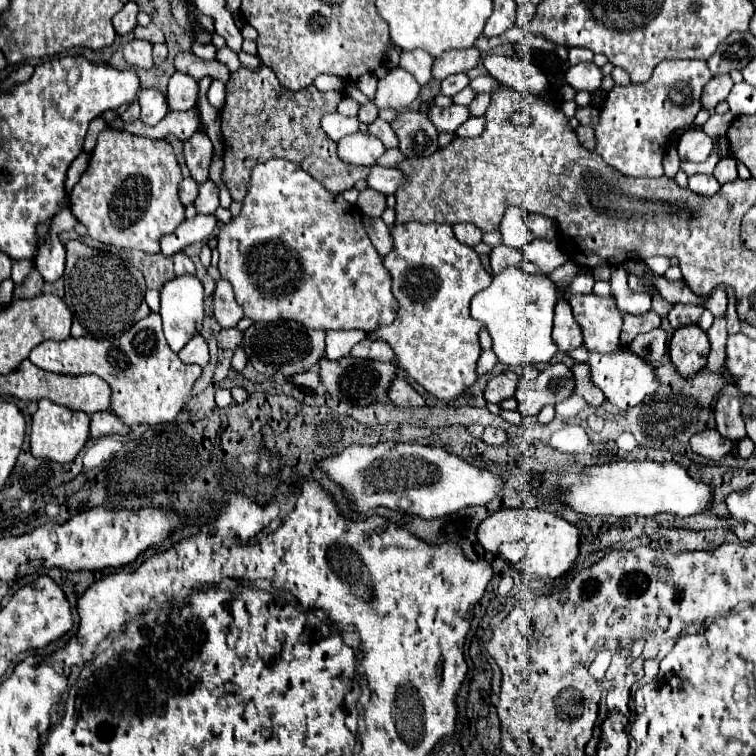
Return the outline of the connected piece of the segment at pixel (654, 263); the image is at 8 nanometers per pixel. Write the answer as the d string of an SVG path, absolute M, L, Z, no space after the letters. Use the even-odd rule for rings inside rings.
M653 256L653 258L645 258L643 260L653 272L657 272L657 274L665 274L665 270L671 266L669 264L669 258L665 258L665 256Z

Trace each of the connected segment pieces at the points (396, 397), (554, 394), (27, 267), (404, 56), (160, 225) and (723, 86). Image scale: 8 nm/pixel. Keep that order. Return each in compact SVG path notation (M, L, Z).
M397 376L393 380L389 398L397 406L425 406L425 398L403 376Z
M551 364L539 372L535 380L521 378L515 398L521 416L537 416L541 406L559 404L573 392L573 376L565 364Z
M11 260L11 264L13 264L13 274L11 274L11 278L13 278L13 282L23 282L25 278L27 278L27 274L31 272L31 268L33 268L33 264L31 264L31 260Z
M403 50L401 52L399 66L411 72L421 86L425 86L431 80L431 64L433 64L433 56L427 54L425 50L411 50L411 52Z
M105 128L97 136L97 146L91 152L87 170L81 180L73 186L69 194L69 208L75 218L85 224L87 234L103 244L117 248L135 248L149 254L159 252L159 240L171 234L185 220L185 206L177 196L177 186L181 182L181 168L177 164L175 152L167 140L153 140L147 136L135 136L121 130Z
M713 76L713 78L705 84L705 90L703 90L703 96L701 96L703 108L709 110L709 112L713 112L715 106L727 98L727 94L731 92L731 86L733 86L731 76L721 76L721 78Z

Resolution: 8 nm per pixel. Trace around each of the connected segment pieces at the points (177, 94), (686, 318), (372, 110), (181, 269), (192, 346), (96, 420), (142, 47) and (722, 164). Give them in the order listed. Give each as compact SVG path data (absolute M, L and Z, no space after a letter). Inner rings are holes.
M175 72L169 78L169 90L167 90L167 102L171 110L191 110L197 102L197 80L189 74Z
M675 304L667 314L667 320L673 328L681 328L685 324L697 324L699 316L703 314L703 306L695 304Z
M365 102L365 104L361 104L357 118L359 118L361 122L365 122L365 124L371 124L371 122L377 118L377 106L375 106L373 102Z
M175 254L173 256L173 260L175 260L175 274L177 276L183 276L183 274L195 274L195 266L193 266L193 262L185 256L185 254Z
M195 334L179 352L179 356L183 358L183 362L193 362L199 364L201 368L207 366L209 362L209 350L207 350L207 342L201 334Z
M111 412L91 414L91 422L89 422L91 438L101 438L101 436L109 436L109 434L127 434L127 432L129 432L129 428L115 414L111 414Z
M131 40L123 54L125 54L125 60L135 66L135 68L151 68L153 66L153 56L151 56L151 42L145 42L145 40Z
M731 156L721 158L719 164L715 166L713 176L719 180L719 184L725 184L725 182L733 182L733 180L737 180L737 178L739 178L739 176L737 176L737 162L735 162Z

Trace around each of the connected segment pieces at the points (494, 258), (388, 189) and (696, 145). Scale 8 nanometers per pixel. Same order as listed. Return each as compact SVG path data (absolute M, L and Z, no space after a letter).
M497 246L491 250L489 254L489 260L491 260L491 270L493 274L499 274L503 268L507 266L521 266L523 262L523 254L521 250L517 248L509 248L509 246Z
M373 166L369 168L369 176L365 178L367 186L377 190L377 192L383 192L383 194L395 194L397 186L403 182L403 176L401 176L401 170L397 168L383 168L383 166Z
M699 126L685 130L677 144L679 158L689 162L705 162L711 154L711 148L713 148L713 138L709 138Z

